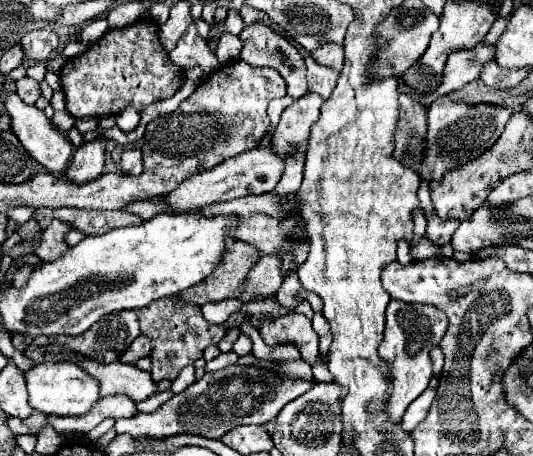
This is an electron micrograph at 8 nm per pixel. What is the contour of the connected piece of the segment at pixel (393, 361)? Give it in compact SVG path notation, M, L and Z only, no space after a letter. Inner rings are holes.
M390 301L386 309L386 329L384 339L380 343L380 355L392 365L392 383L394 391L388 401L388 415L390 421L400 421L406 407L428 387L432 377L432 363L430 351L432 347L440 345L448 327L446 315L436 309L434 305L420 305L420 303L402 303Z

